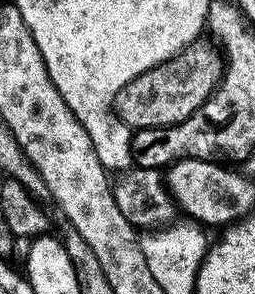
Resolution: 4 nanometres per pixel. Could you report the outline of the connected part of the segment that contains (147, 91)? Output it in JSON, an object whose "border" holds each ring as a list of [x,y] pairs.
{"border":[[[184,49],[176,58],[158,63],[153,69],[129,81],[129,85],[118,88],[113,95],[114,118],[124,128],[142,129],[176,127],[181,121],[190,117],[195,112],[193,105],[201,106],[216,88],[211,84],[211,65],[204,62],[191,67],[191,53],[190,50]]]}

